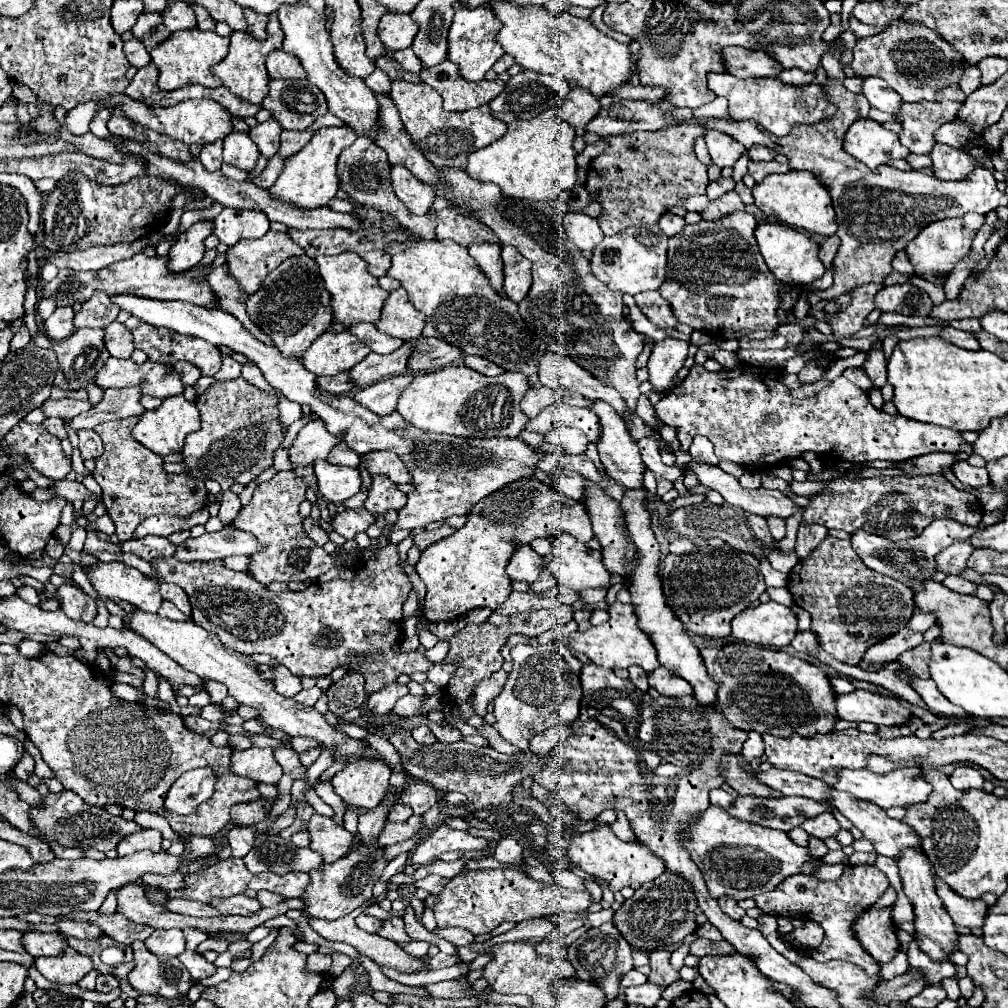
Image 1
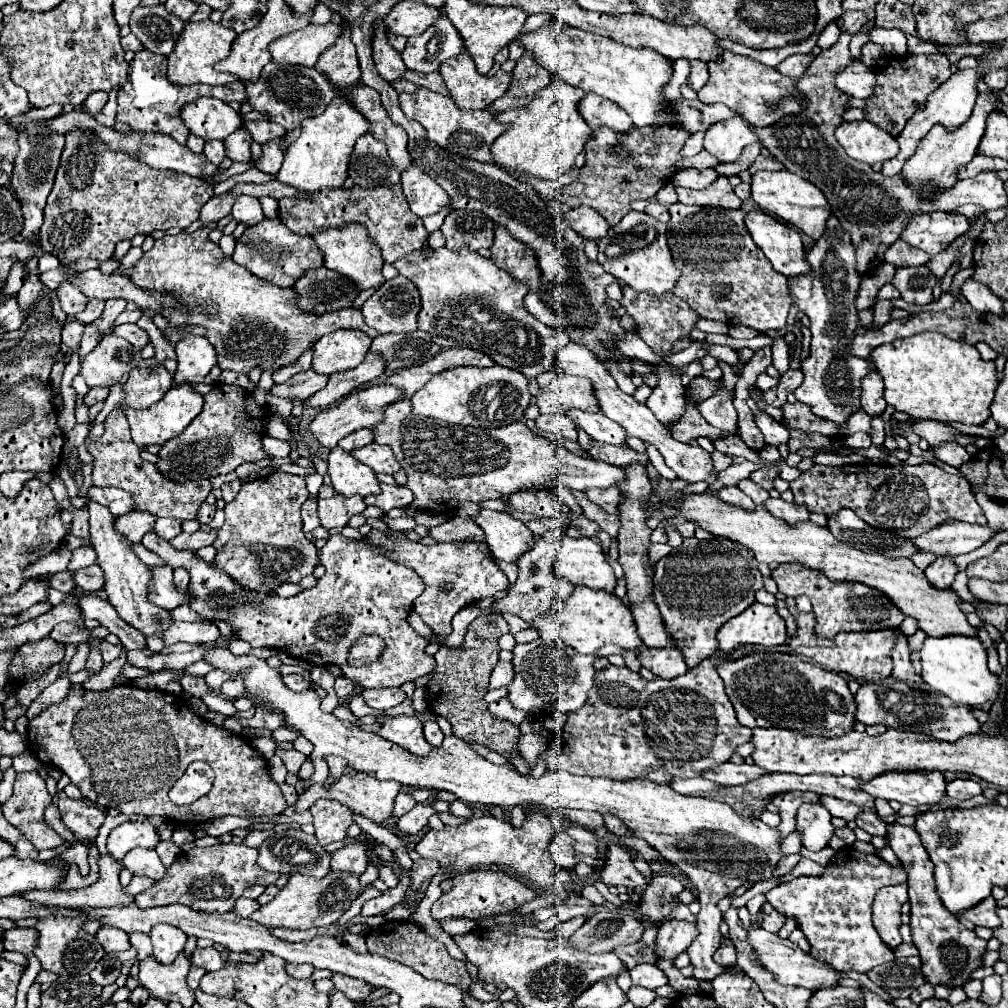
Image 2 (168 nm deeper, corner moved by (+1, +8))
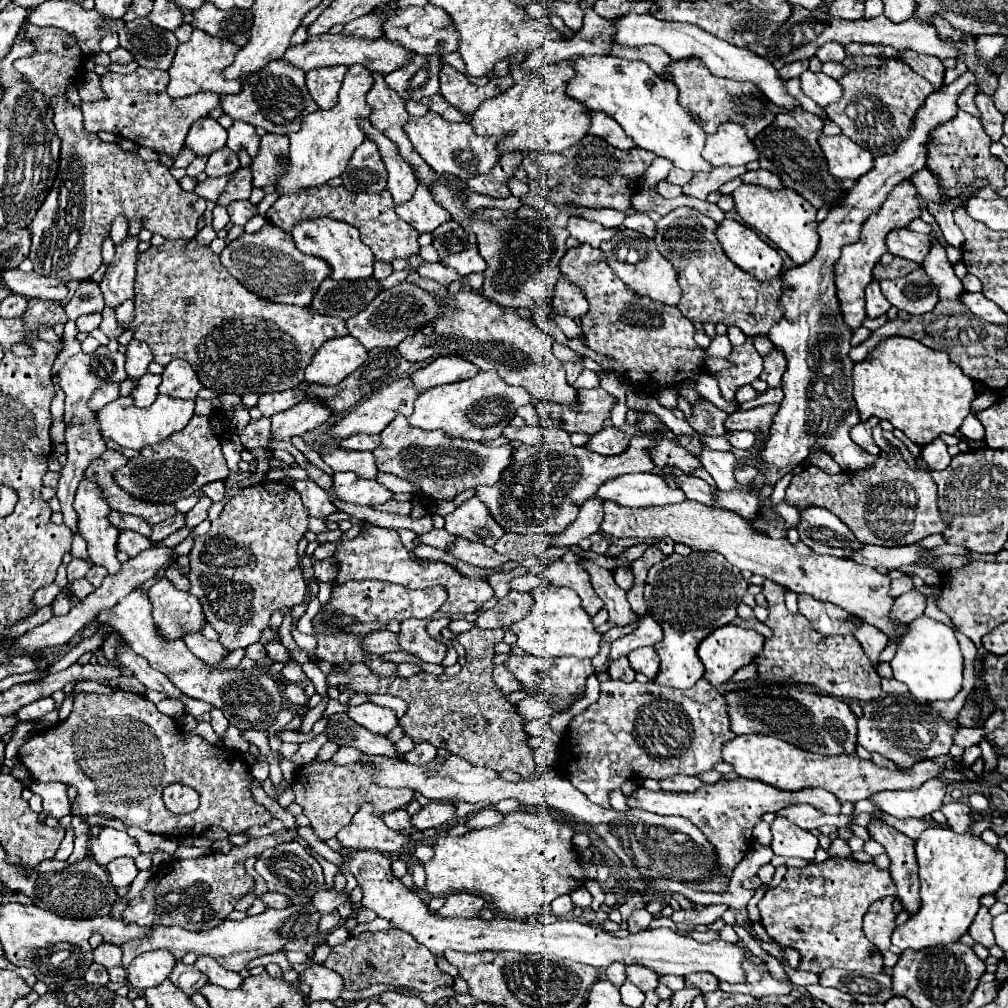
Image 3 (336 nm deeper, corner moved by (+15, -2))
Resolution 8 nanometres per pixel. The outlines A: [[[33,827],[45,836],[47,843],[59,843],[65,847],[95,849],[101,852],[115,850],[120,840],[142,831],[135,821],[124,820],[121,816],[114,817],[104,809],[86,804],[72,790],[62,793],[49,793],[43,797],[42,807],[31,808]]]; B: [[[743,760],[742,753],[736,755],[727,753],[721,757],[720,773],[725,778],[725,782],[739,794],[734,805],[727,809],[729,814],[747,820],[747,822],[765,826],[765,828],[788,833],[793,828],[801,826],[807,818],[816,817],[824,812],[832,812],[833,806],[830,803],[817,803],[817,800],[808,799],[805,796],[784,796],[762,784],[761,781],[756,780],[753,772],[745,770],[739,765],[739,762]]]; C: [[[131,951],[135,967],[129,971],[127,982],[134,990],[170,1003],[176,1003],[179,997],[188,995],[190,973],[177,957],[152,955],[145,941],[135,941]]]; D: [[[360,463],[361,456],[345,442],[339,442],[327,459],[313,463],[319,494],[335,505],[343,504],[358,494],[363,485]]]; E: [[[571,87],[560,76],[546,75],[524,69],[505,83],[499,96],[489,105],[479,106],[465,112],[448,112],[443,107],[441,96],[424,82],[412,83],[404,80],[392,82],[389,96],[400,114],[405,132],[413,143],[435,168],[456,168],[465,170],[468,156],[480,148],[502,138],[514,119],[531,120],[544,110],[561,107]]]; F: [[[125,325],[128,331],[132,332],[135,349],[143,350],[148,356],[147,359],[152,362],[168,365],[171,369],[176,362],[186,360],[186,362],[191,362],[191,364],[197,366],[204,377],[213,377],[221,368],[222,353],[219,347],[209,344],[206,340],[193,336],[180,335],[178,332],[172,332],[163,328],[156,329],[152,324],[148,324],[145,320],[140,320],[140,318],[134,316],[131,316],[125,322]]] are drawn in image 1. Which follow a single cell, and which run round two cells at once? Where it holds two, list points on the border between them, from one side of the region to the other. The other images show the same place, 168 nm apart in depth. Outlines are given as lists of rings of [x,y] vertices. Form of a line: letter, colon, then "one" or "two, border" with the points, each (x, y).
A: one
B: two, border (783, 795), (777, 797), (739, 796)
C: one
D: two, border (326, 459), (332, 463), (353, 466), (358, 469)
E: two, border (489, 105), (490, 112), (506, 125)
F: one

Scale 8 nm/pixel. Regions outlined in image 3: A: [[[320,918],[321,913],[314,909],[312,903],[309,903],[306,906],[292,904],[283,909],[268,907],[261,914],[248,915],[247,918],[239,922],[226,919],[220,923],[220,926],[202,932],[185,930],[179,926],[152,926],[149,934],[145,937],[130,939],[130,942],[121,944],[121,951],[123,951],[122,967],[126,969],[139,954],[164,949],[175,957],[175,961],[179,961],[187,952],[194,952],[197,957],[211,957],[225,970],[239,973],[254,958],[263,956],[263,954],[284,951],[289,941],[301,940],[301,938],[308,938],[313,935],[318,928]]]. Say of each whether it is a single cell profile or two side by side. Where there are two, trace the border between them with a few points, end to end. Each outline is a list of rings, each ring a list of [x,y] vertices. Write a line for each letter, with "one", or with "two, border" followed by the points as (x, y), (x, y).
A: one

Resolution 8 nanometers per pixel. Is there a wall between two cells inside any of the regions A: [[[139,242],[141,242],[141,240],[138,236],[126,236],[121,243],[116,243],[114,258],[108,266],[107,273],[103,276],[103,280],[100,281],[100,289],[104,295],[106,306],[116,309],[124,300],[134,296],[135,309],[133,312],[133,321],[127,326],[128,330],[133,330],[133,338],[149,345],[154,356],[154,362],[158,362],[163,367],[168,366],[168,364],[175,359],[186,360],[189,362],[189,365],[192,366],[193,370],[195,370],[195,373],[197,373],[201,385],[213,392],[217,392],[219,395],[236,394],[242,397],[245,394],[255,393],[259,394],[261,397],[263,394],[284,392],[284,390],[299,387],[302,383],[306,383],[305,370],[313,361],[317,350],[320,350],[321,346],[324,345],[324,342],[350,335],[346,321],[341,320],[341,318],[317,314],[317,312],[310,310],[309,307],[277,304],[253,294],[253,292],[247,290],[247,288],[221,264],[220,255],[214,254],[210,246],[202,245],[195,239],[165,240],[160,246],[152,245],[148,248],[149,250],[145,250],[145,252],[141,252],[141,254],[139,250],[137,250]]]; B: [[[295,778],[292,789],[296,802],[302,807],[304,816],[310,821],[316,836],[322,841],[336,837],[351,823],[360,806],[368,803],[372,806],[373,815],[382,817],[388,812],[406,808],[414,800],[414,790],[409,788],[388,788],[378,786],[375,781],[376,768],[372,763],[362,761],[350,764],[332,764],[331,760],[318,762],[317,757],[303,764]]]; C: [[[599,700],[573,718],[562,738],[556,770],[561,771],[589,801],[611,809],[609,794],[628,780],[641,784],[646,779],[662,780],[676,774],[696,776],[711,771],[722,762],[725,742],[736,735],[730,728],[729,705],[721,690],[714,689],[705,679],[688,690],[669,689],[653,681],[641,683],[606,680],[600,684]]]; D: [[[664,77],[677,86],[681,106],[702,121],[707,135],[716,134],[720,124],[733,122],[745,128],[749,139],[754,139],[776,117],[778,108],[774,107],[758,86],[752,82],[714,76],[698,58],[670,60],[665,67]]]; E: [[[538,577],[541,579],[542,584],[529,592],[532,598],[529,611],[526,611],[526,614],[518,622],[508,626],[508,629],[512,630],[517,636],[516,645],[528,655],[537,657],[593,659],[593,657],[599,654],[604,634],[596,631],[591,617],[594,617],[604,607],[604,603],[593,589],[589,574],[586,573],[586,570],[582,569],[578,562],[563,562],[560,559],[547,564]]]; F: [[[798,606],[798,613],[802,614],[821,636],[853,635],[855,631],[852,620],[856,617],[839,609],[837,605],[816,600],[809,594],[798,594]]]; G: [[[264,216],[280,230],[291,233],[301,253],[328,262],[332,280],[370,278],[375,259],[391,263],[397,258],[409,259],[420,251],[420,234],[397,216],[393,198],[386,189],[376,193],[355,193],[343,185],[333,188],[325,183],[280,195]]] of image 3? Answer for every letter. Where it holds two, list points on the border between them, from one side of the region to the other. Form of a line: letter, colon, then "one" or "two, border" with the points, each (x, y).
A: two, border (139, 253), (137, 255), (133, 281), (134, 295)
B: one
C: one
D: one
E: two, border (542, 583), (547, 582), (555, 586), (571, 588), (580, 599), (580, 606), (590, 617)
F: one
G: two, border (291, 232), (301, 218), (328, 216), (340, 219), (358, 231), (359, 238), (375, 258)

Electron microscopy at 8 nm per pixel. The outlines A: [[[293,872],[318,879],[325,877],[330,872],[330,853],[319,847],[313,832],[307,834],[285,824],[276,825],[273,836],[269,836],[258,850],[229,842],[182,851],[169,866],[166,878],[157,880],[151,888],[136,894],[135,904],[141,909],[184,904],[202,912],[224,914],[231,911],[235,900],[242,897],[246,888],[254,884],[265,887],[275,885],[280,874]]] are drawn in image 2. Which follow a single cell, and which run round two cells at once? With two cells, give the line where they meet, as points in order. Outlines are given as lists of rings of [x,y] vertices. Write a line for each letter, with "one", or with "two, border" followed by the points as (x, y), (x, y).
A: two, border (258, 850), (256, 862), (267, 870), (280, 873)

